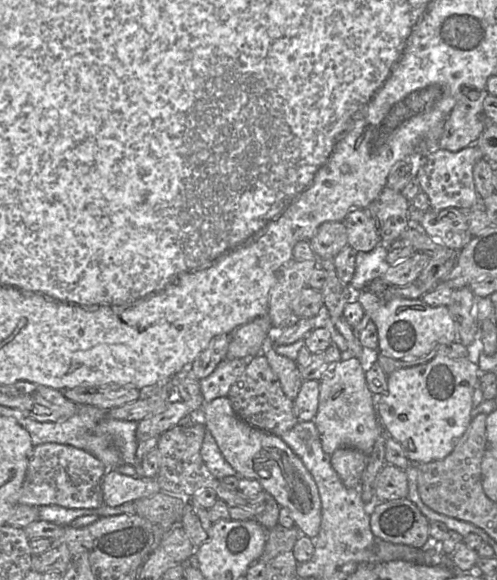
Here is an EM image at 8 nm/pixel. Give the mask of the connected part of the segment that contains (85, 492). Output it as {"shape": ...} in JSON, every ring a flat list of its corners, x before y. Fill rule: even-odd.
{"shape":[[44,443,35,446,20,490,18,504,60,505,71,509,95,509,103,503,102,482,106,467,89,452,70,445]]}

